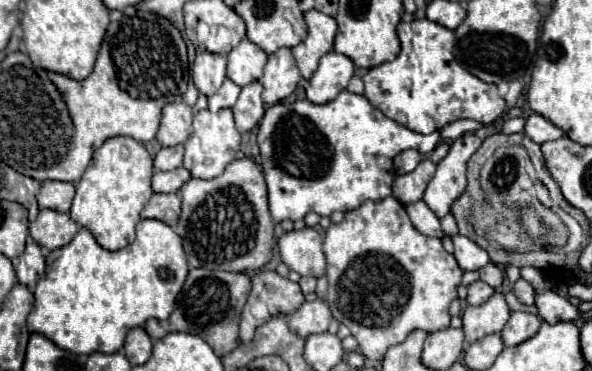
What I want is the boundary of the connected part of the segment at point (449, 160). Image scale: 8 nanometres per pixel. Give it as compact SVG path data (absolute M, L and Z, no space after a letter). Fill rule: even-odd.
M468 133L458 137L448 155L438 163L438 169L424 191L424 203L436 213L436 217L444 217L450 213L450 205L464 193L466 189L466 163L480 147L482 139Z

